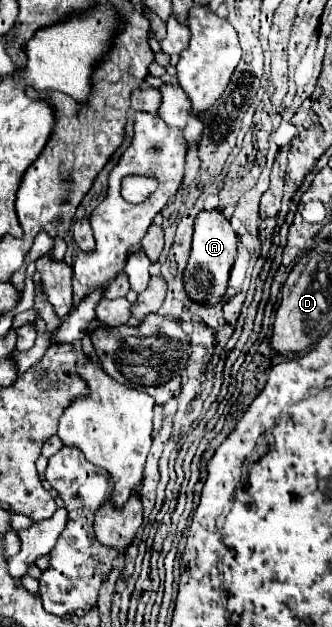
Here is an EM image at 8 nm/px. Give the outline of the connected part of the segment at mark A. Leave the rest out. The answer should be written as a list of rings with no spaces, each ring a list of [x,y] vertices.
[[[202,210],[194,222],[194,240],[188,266],[184,270],[184,286],[192,300],[202,304],[218,304],[228,288],[228,274],[236,258],[238,236],[220,210]]]

